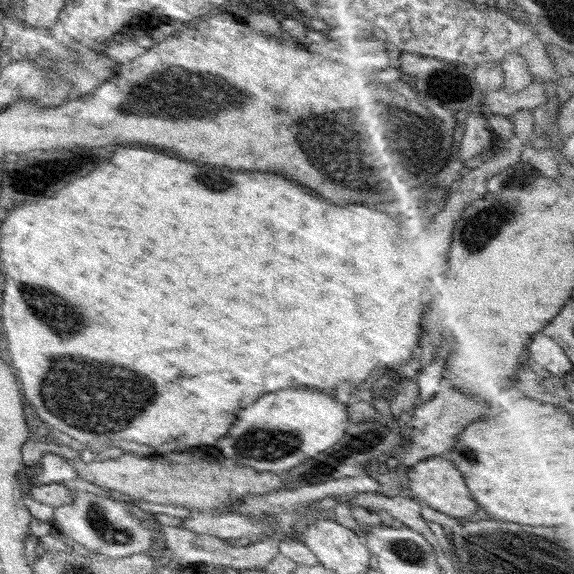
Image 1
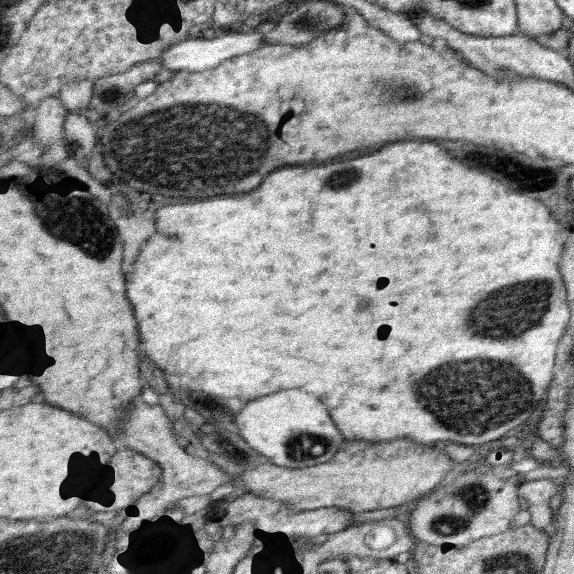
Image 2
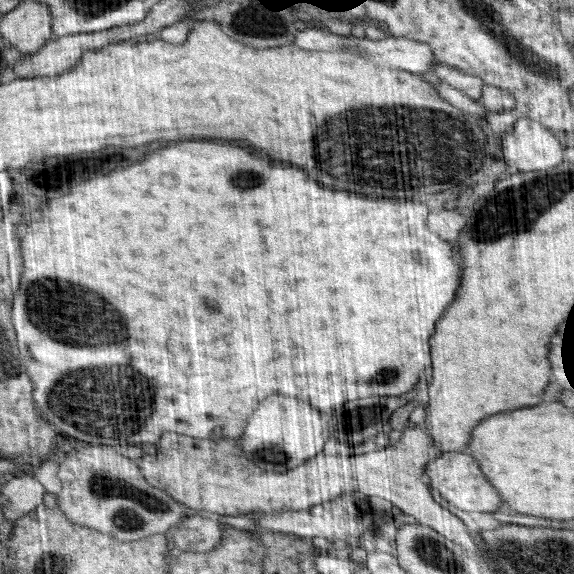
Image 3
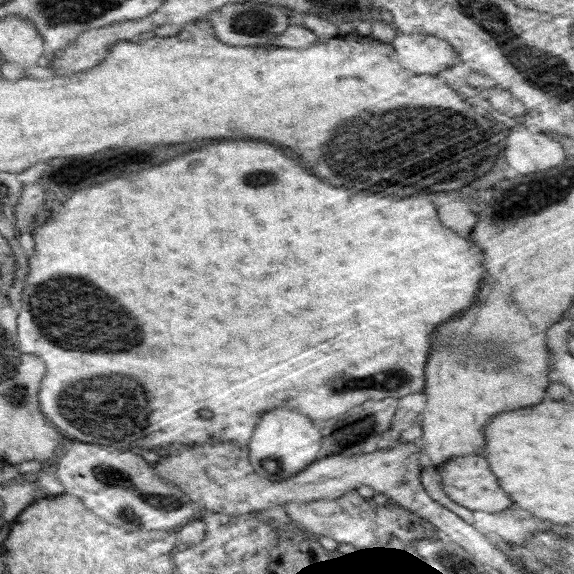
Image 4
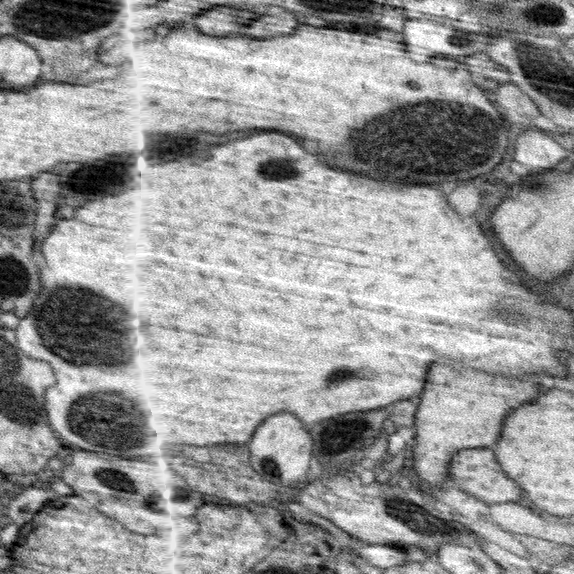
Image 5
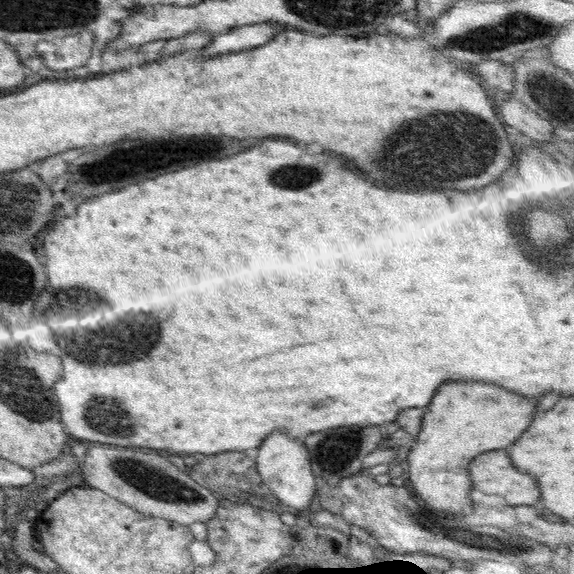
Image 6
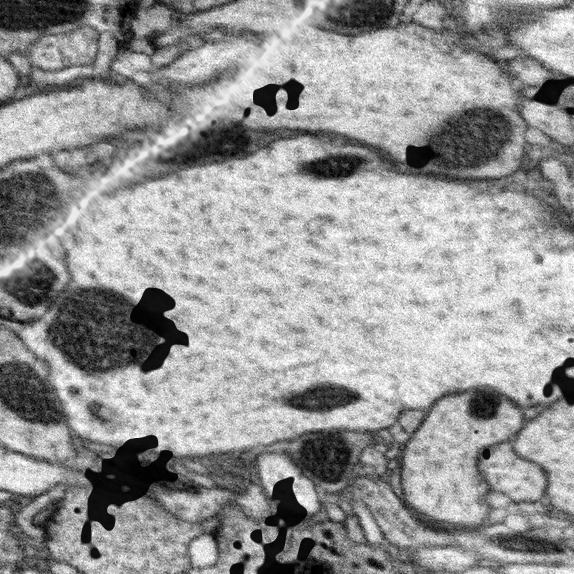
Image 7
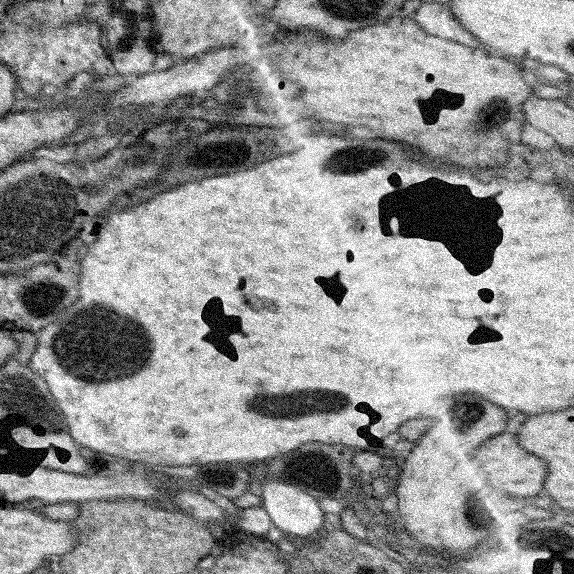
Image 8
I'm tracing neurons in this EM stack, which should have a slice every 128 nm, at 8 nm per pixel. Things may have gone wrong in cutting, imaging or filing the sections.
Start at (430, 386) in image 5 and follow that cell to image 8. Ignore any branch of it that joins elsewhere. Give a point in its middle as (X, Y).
(448, 503)

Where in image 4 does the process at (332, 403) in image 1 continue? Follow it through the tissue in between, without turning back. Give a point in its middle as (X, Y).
(285, 442)

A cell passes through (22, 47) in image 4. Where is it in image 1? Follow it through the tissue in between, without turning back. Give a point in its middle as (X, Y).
(42, 3)

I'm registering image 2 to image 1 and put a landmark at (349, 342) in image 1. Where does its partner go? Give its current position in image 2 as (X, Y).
(226, 337)

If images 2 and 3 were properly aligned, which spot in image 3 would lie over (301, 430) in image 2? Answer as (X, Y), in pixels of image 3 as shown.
(272, 430)

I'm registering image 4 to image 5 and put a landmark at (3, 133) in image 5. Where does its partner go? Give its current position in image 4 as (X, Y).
(2, 126)

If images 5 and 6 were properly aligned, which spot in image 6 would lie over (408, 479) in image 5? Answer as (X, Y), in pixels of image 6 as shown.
(415, 484)

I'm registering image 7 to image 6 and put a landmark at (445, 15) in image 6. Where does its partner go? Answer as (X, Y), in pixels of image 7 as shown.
(455, 10)

